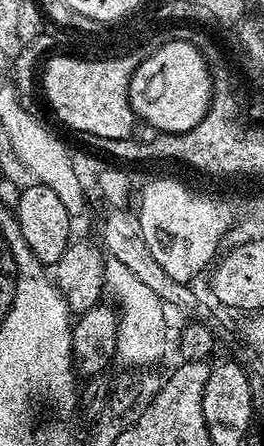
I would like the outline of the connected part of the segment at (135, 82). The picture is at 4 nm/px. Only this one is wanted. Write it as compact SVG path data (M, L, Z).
M188 38L171 40L142 62L129 83L134 117L146 120L158 133L186 132L207 114L213 101L213 73L205 56Z

